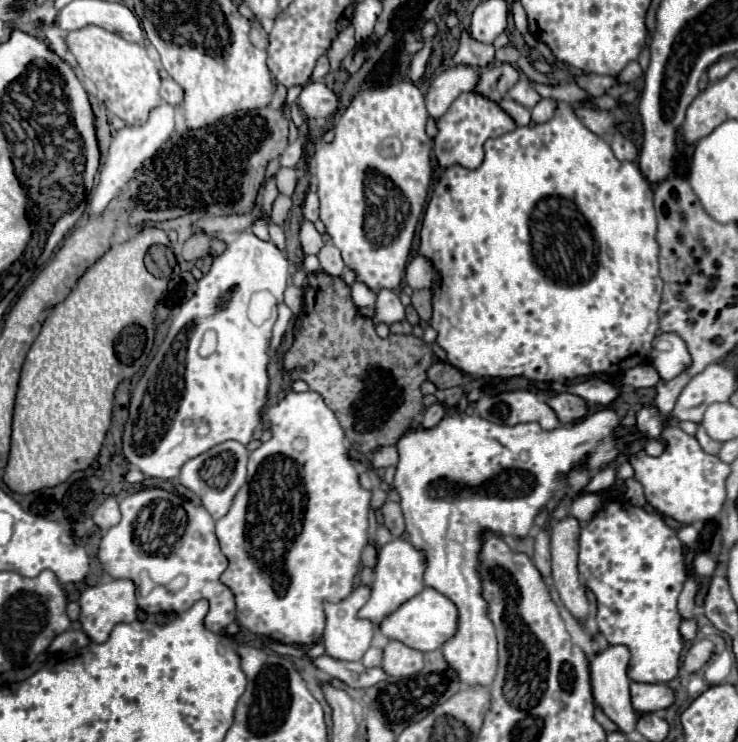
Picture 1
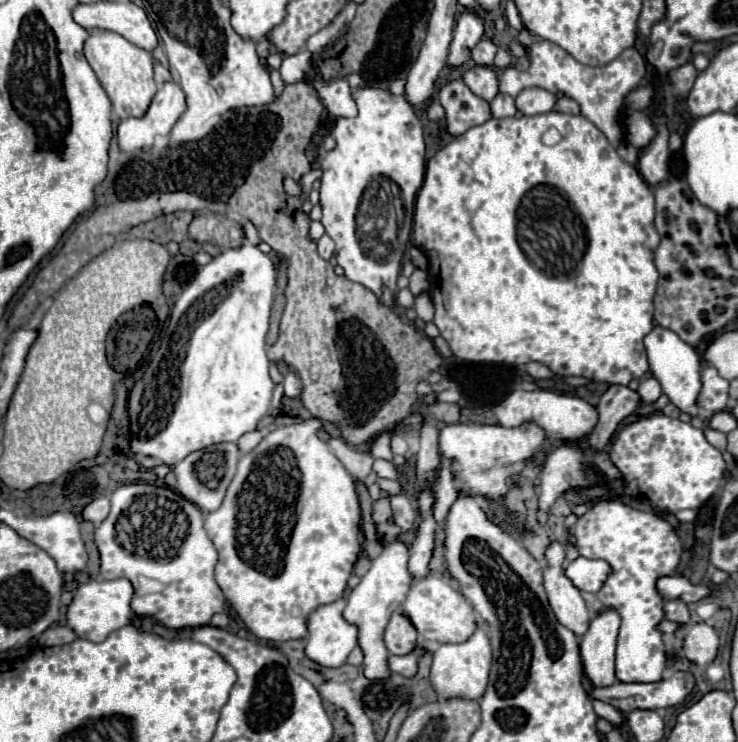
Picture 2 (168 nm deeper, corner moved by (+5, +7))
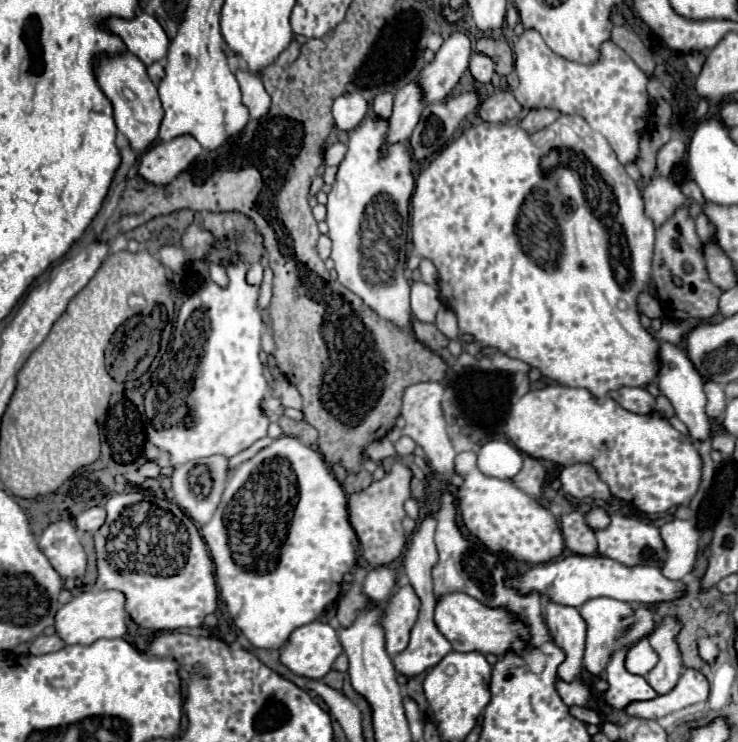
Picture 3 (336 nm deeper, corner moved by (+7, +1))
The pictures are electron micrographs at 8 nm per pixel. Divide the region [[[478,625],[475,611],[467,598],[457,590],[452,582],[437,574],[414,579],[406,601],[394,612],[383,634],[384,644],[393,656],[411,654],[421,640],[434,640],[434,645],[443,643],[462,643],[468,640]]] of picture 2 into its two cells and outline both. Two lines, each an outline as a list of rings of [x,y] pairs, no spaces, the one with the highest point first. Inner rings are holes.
[[[437,574],[414,579],[406,601],[400,606],[399,613],[414,625],[420,640],[434,640],[434,645],[443,643],[462,643],[468,640],[478,625],[475,611],[467,598],[457,590],[452,582]]]
[[[399,611],[394,612],[390,617],[383,634],[383,640],[389,655],[393,656],[411,654],[421,644],[414,625]]]

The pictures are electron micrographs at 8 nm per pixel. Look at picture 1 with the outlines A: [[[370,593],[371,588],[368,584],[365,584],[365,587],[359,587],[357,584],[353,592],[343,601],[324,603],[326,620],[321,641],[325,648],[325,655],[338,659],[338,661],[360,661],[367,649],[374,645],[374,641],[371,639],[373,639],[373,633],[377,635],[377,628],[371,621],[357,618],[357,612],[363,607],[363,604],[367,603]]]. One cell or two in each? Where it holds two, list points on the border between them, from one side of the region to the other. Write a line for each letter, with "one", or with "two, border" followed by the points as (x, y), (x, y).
A: one

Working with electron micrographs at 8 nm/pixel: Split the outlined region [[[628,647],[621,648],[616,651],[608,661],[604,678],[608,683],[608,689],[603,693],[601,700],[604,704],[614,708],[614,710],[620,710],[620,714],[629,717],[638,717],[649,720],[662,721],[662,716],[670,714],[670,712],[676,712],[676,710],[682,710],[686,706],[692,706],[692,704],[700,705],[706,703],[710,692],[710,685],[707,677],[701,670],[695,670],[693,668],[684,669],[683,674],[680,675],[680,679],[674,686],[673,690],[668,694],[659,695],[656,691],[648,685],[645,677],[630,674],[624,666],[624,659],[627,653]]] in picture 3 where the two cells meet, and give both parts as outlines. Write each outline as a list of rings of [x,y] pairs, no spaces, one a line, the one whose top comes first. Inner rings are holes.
[[[628,647],[621,648],[616,651],[608,661],[604,678],[608,683],[608,689],[603,693],[601,700],[604,704],[620,710],[620,714],[624,715],[626,708],[630,704],[638,701],[653,700],[659,694],[648,685],[645,677],[630,674],[624,666],[624,659]]]
[[[684,669],[683,674],[668,694],[656,696],[653,700],[638,701],[630,704],[624,713],[626,718],[638,717],[662,721],[662,716],[682,710],[692,704],[706,703],[710,692],[707,677],[701,670]]]

